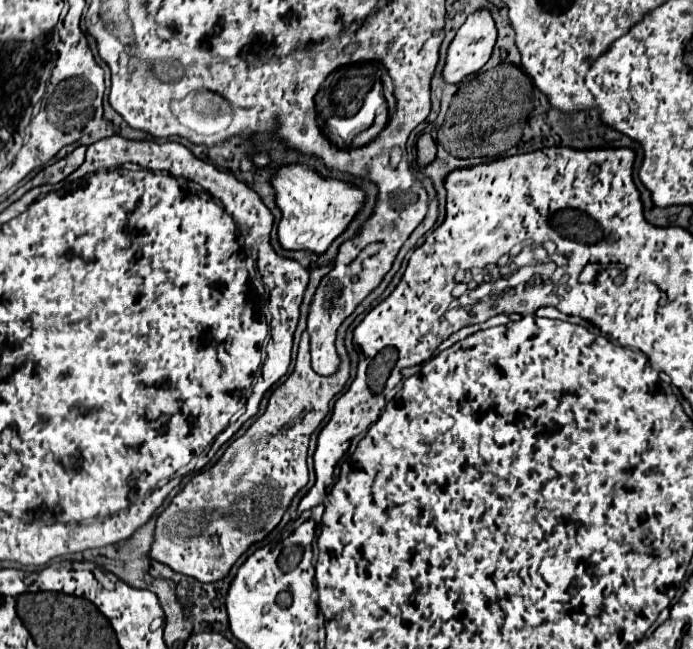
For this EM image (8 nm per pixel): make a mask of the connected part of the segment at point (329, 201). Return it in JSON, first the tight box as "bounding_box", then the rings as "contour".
{"bounding_box":[271,166,365,254],"contour":[[[285,166],[271,178],[277,204],[283,212],[279,222],[279,242],[287,250],[311,250],[321,254],[347,228],[361,208],[365,194],[341,180],[327,180],[305,166]]]}

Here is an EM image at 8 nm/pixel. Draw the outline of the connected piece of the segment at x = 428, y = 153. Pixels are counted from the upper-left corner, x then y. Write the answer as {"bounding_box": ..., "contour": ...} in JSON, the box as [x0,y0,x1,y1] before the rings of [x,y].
{"bounding_box":[417,134,437,168],"contour":[[[421,134],[419,136],[419,142],[417,142],[417,162],[423,164],[423,168],[427,168],[429,164],[435,162],[437,158],[437,142],[429,136],[429,134]]]}

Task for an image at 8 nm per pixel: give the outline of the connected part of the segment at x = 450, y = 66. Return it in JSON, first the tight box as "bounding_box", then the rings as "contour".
{"bounding_box":[441,10,497,84],"contour":[[[487,10],[471,14],[447,48],[447,60],[441,72],[443,80],[459,84],[465,76],[479,72],[491,56],[495,38],[497,30],[491,14]]]}

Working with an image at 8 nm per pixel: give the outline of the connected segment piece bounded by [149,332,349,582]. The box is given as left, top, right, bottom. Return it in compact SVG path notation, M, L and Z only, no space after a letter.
M303 332L295 368L291 376L273 390L263 416L259 416L243 436L233 440L225 450L225 454L211 468L195 474L187 482L187 486L173 498L173 502L159 514L155 542L149 556L171 566L175 572L193 576L201 582L217 582L223 576L227 576L237 558L251 544L263 540L279 524L293 496L307 484L309 472L305 460L307 460L309 436L327 416L329 402L333 400L335 394L343 390L347 378L349 378L349 366L341 366L331 376L321 376L311 368L309 344Z

